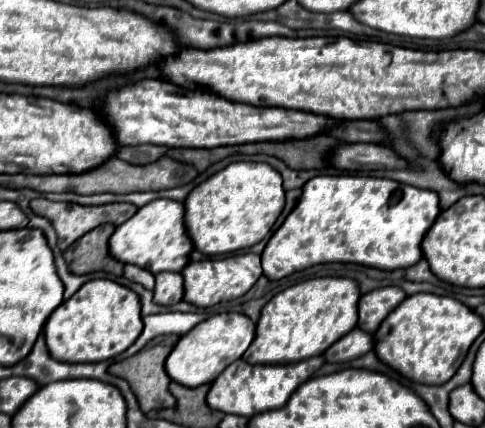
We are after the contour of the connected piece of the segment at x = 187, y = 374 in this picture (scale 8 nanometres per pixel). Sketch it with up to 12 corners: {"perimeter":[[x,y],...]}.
{"perimeter":[[236,312],[194,326],[166,372],[208,384],[248,350],[256,324]]}

